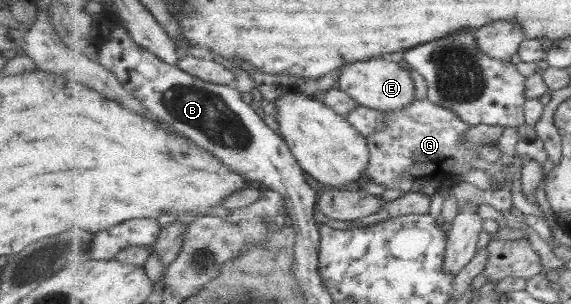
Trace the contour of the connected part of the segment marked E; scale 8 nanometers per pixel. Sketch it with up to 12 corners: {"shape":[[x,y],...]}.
{"shape":[[375,56],[341,68],[361,106],[401,110],[415,99],[408,66]]}

